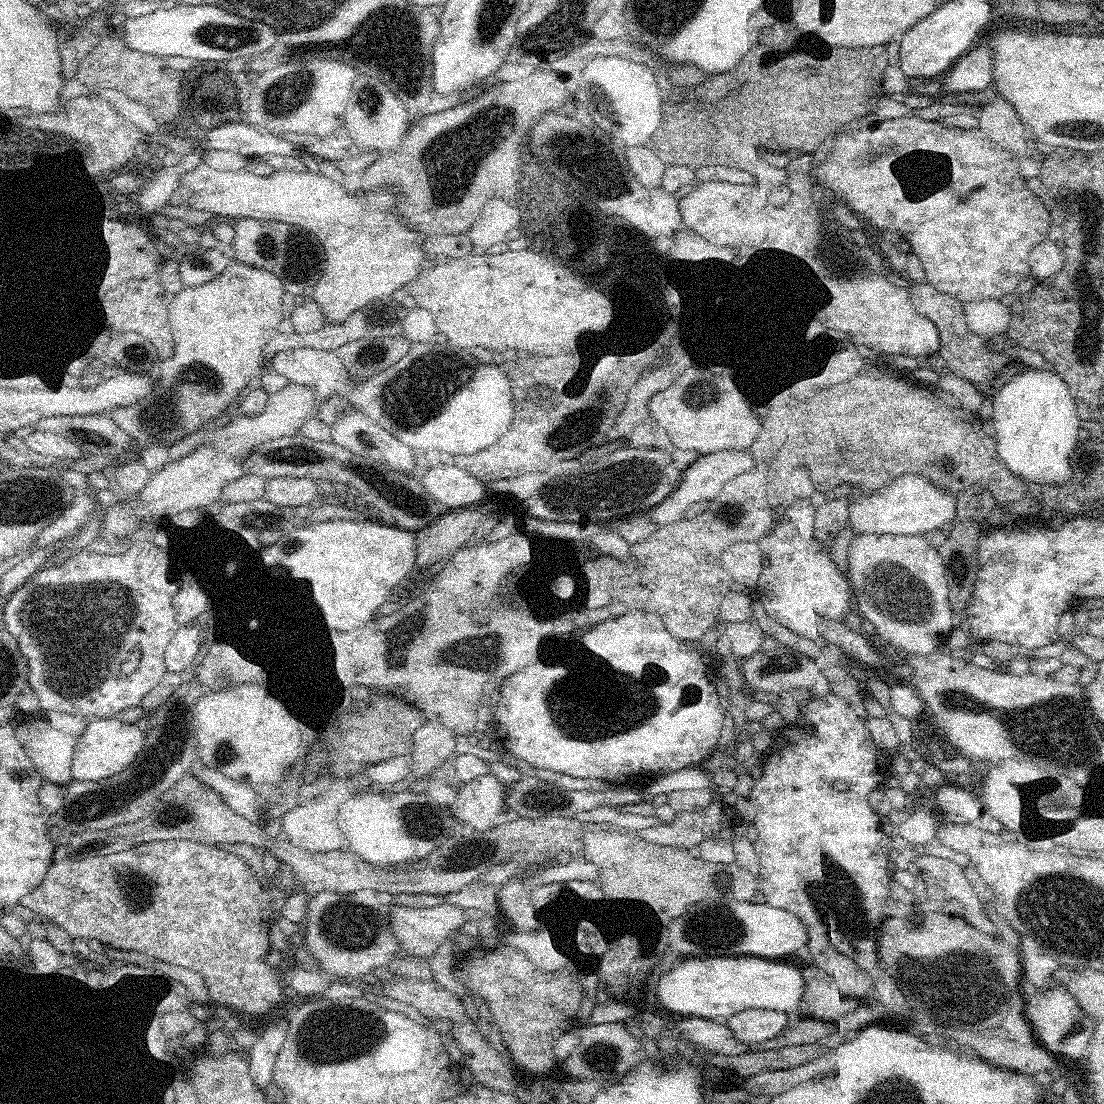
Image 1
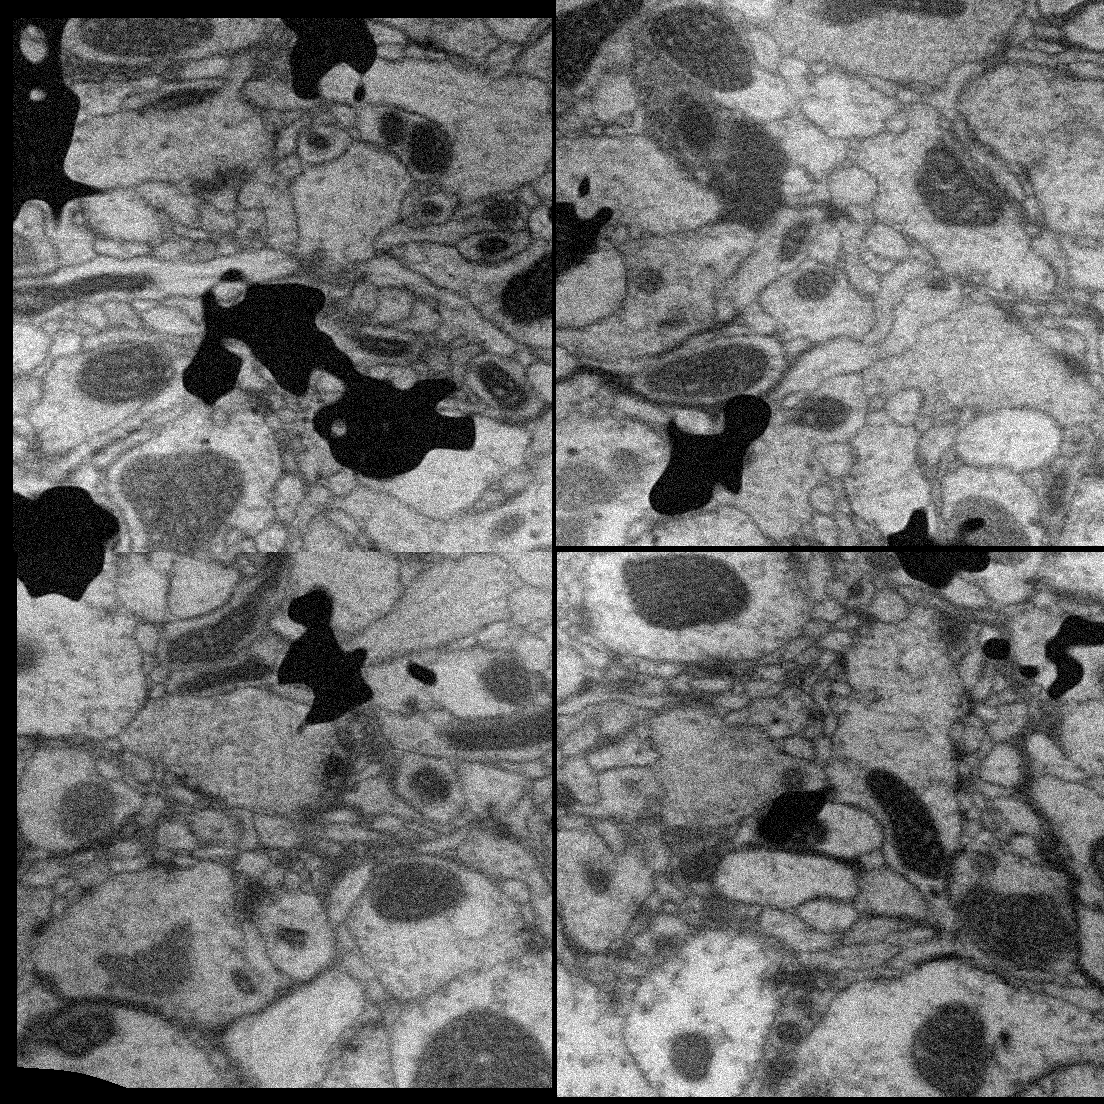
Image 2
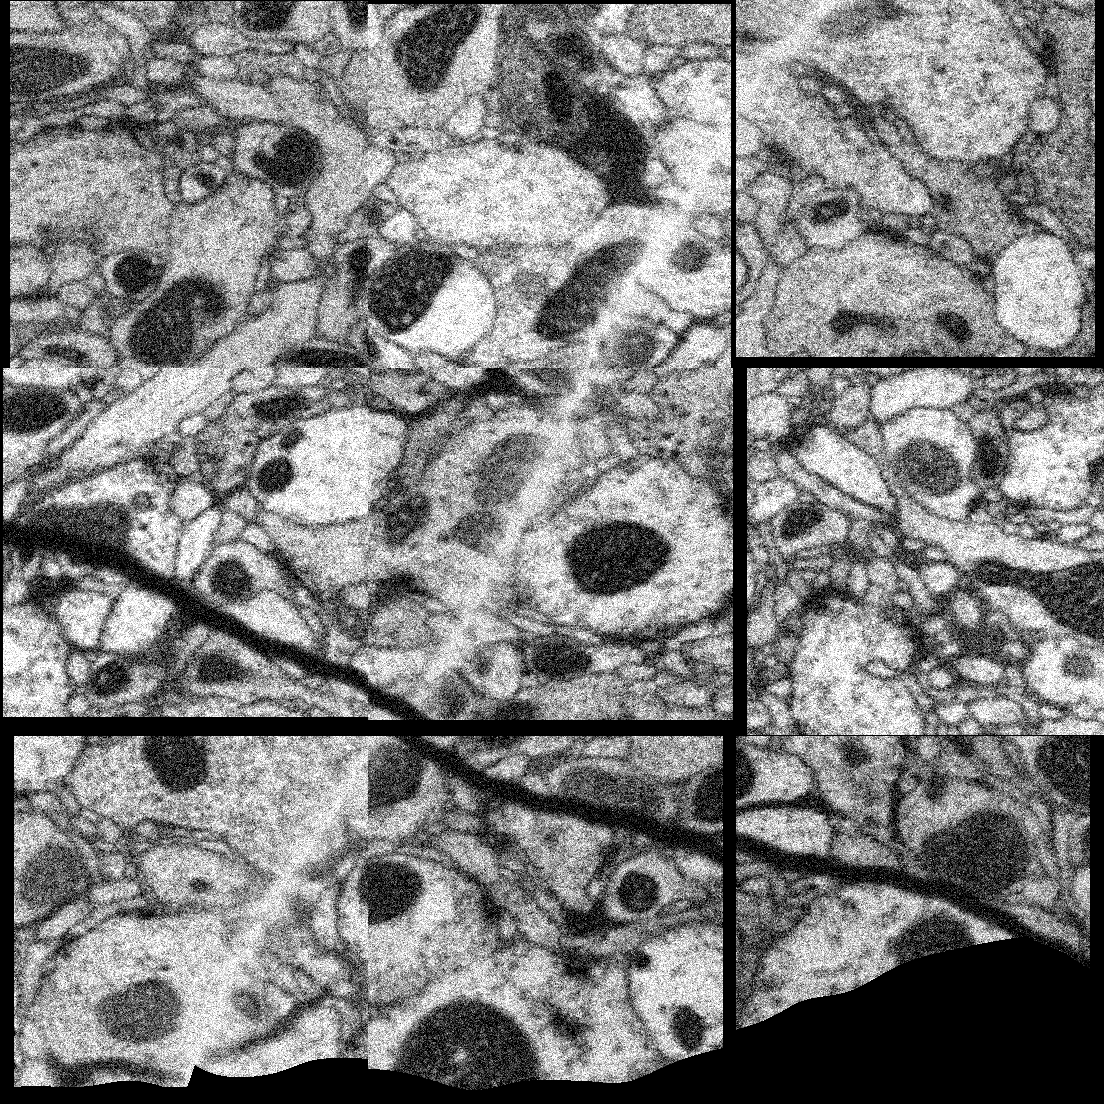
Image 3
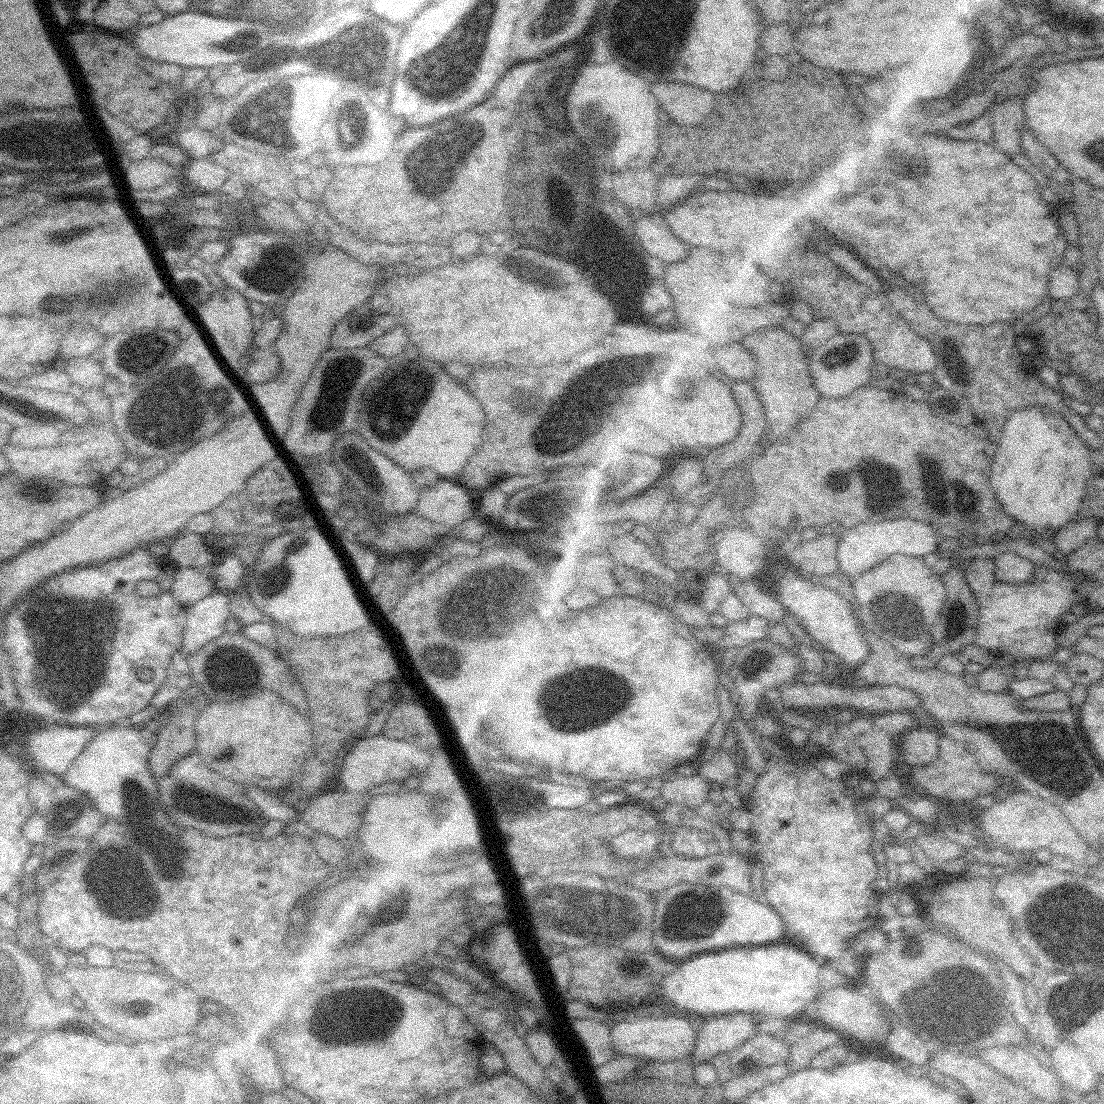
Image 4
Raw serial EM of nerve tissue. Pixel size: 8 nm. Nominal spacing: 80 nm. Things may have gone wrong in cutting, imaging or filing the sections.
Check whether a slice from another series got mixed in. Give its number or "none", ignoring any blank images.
none

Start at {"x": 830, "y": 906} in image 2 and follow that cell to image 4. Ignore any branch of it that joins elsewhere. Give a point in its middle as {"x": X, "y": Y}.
{"x": 723, "y": 1033}

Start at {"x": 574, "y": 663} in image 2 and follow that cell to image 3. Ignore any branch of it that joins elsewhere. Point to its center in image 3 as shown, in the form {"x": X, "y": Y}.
{"x": 496, "y": 674}

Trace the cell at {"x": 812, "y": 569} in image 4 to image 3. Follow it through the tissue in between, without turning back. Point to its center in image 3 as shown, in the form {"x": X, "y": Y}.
{"x": 851, "y": 409}

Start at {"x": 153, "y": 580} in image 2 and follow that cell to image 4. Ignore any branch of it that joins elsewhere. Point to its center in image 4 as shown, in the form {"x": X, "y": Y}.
{"x": 55, "y": 747}

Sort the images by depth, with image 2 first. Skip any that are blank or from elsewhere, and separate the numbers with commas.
2, 1, 3, 4

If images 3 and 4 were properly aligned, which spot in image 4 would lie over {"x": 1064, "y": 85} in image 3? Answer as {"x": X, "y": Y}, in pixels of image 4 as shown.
{"x": 1079, "y": 247}

